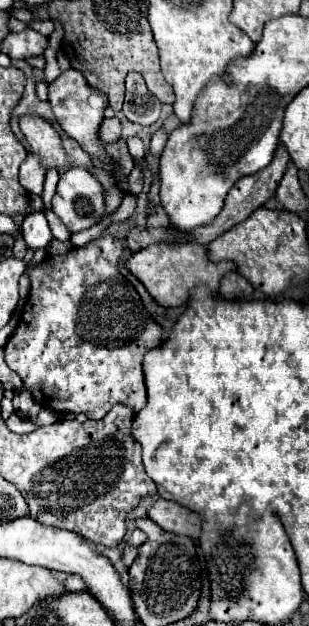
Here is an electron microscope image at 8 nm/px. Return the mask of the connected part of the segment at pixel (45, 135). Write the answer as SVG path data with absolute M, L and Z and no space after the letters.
M26 114L20 118L20 130L30 144L32 154L40 158L44 170L66 168L68 154L62 146L60 134L48 122L44 122L36 114Z

